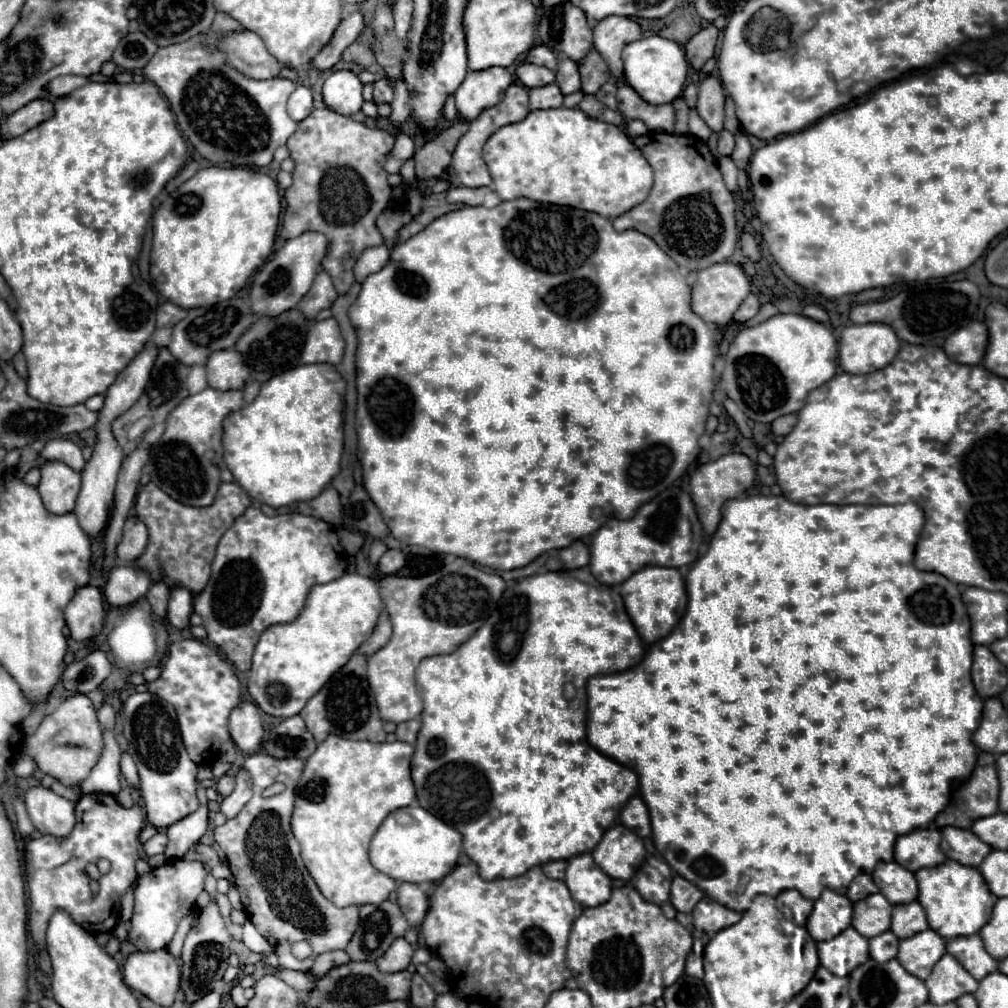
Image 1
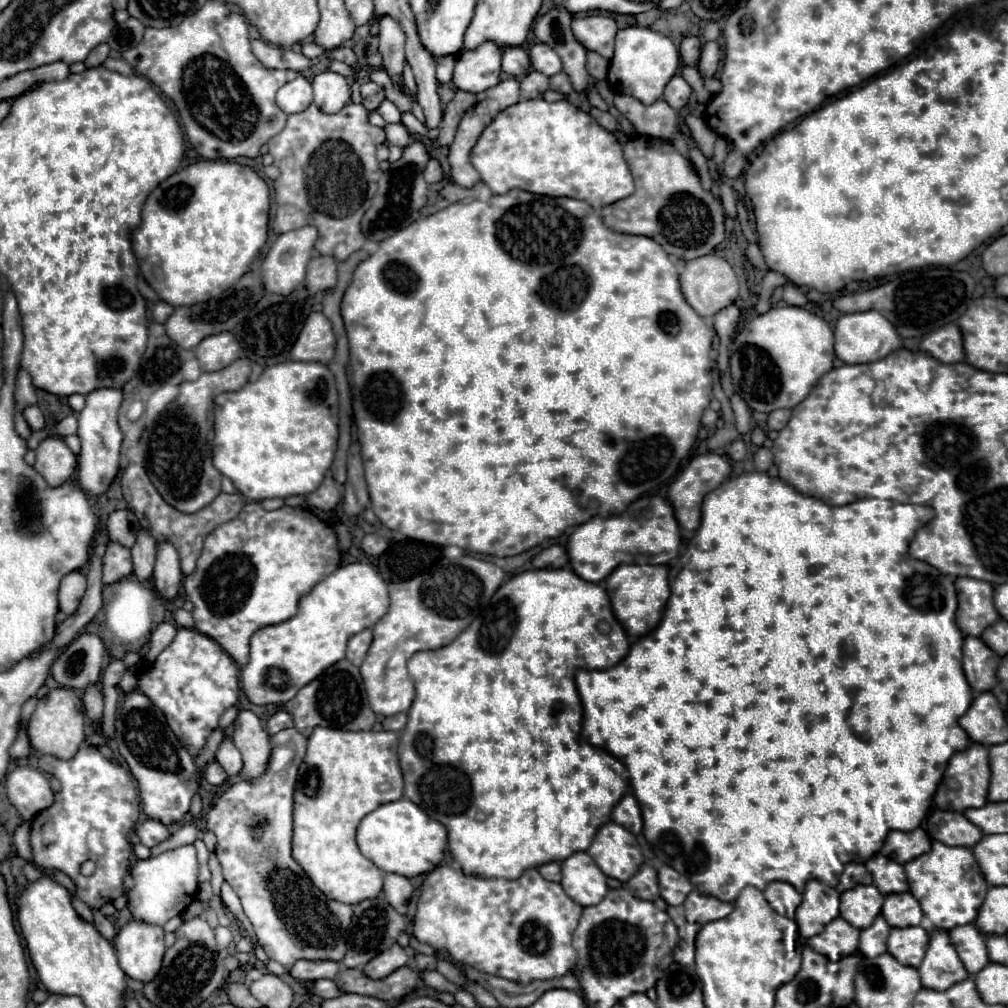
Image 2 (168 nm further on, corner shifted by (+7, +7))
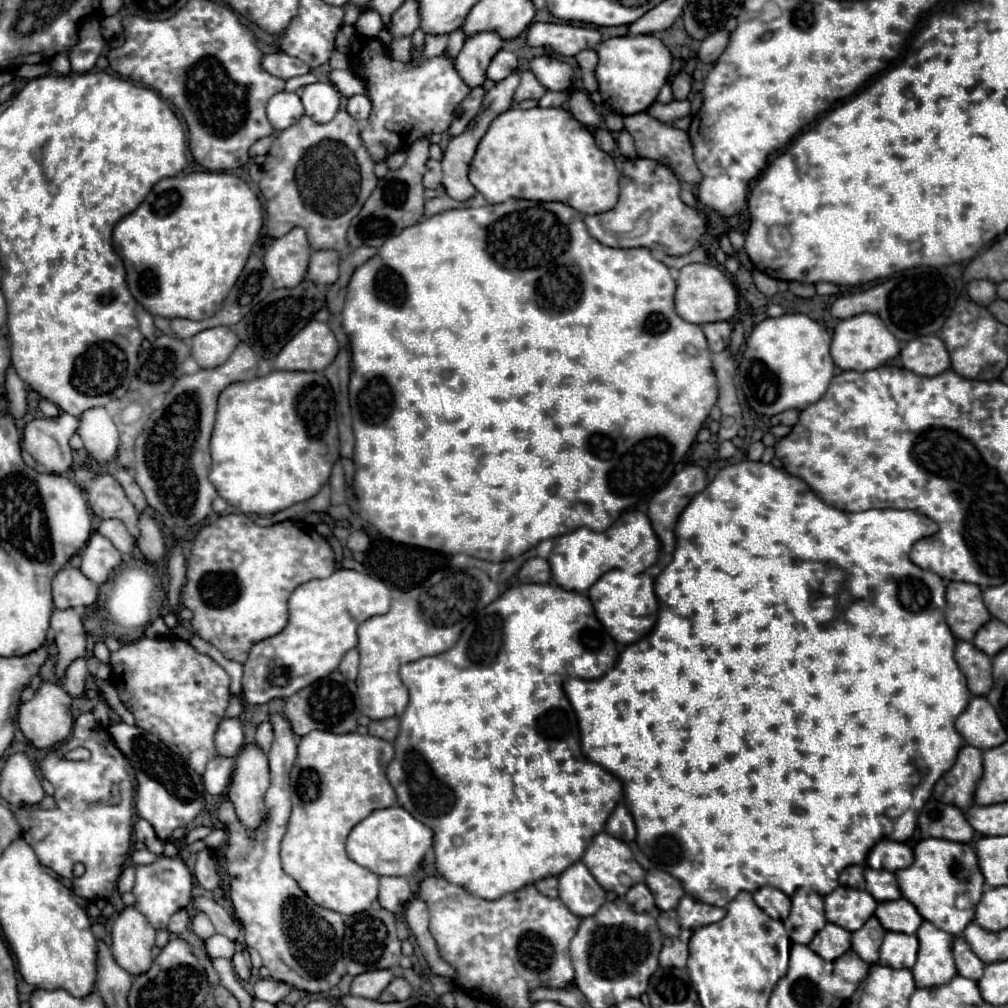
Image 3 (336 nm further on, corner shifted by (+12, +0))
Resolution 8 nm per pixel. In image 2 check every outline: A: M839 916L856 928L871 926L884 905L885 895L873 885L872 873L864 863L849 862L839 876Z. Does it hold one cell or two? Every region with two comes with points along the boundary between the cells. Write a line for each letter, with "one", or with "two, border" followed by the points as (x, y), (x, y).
A: two, border (872, 884), (853, 885), (840, 893)

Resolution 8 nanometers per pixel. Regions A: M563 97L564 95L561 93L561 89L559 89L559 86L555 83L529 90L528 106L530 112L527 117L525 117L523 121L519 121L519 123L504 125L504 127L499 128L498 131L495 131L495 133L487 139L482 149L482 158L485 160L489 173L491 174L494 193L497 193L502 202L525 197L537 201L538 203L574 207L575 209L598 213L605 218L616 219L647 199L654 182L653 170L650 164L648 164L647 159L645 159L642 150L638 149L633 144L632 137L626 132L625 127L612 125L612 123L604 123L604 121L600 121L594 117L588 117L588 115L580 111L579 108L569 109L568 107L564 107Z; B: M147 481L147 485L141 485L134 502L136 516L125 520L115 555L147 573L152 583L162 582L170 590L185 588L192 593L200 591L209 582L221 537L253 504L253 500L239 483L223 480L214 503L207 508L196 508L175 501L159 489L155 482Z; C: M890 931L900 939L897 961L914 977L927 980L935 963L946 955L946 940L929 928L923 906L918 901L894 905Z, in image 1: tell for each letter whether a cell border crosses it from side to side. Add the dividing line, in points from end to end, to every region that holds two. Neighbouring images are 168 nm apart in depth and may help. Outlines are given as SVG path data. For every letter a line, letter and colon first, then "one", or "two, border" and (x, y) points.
A: two, border (562, 106), (533, 109), (530, 111)
B: two, border (135, 516), (146, 526), (147, 541), (145, 548), (132, 563)
C: two, border (928, 928), (914, 935), (900, 940)

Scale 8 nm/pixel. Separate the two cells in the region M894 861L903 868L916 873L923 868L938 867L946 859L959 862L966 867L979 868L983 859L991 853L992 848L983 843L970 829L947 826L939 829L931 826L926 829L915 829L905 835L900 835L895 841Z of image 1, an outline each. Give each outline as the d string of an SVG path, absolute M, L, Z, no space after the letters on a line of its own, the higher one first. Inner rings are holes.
M933 826L900 835L895 841L894 861L913 874L919 869L938 867L946 860L940 842L940 829Z
M947 826L940 830L940 846L946 859L966 867L979 868L992 848L983 843L970 829Z

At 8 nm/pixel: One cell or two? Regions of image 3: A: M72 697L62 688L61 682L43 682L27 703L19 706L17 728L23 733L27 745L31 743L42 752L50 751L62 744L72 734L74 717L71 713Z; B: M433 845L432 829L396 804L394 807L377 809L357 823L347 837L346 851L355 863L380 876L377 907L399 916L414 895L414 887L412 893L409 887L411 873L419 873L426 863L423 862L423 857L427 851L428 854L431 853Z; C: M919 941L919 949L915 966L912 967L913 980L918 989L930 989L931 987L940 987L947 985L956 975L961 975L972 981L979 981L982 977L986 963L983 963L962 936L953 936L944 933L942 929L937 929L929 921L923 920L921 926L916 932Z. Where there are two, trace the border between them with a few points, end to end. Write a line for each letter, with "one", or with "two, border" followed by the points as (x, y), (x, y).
A: one
B: two, border (380, 876), (404, 876), (408, 878)
C: two, border (954, 936), (951, 949), (958, 974)

